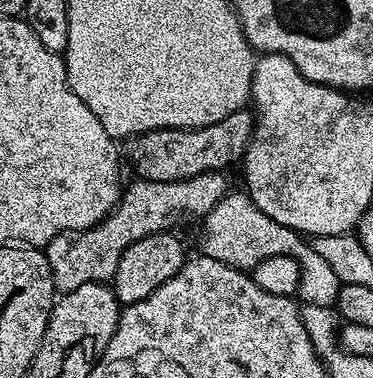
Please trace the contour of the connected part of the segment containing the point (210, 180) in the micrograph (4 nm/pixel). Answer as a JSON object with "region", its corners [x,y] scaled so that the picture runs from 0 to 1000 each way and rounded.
{"region":[[[579,450],[544,455],[520,471],[477,481],[391,481],[357,476],[327,511],[324,532],[263,598],[231,608],[193,608],[147,624],[118,653],[126,698],[137,709],[145,759],[164,778],[247,746],[290,749],[319,704],[319,688],[351,646],[408,619],[461,611],[493,577],[547,579],[617,511],[611,458]]]}

